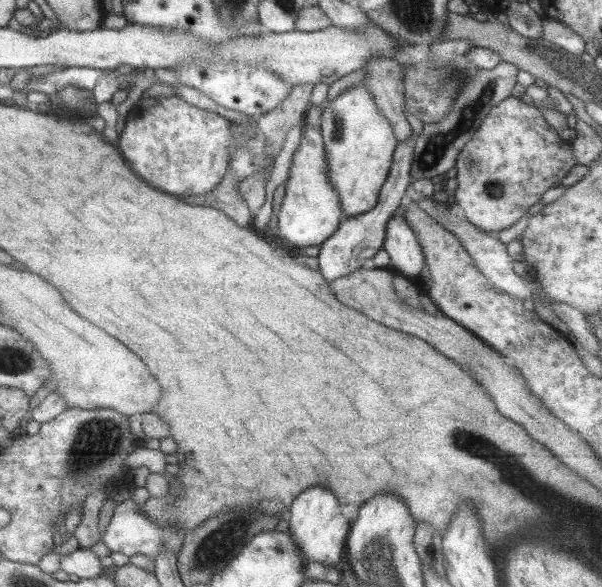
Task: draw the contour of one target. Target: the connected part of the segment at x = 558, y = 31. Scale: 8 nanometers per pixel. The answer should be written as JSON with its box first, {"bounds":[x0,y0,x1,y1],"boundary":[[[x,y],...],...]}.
{"bounds":[539,18,585,56],"boundary":[[[543,18],[539,38],[553,45],[558,45],[560,49],[575,56],[581,56],[585,52],[584,39],[579,37],[570,27],[554,19]]]}

